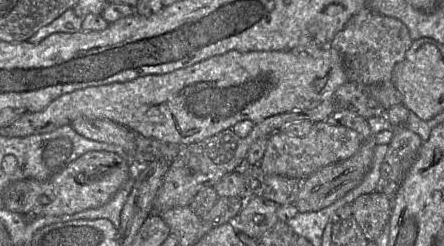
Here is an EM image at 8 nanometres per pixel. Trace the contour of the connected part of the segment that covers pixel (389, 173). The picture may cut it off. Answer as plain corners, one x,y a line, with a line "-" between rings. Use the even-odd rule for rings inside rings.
403,104
391,107
386,113
389,121
396,128
381,165
377,192
390,198
396,194
423,144
420,136
405,126
409,113
410,111

